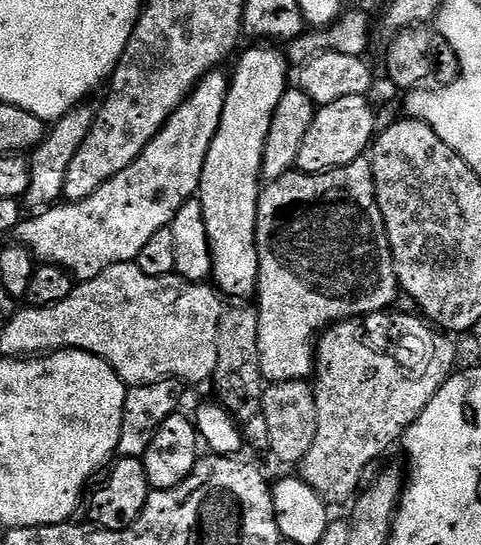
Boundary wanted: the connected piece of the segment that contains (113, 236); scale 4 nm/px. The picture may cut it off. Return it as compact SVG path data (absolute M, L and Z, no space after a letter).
M213 70L194 88L155 140L123 172L103 183L87 200L58 204L34 213L34 218L26 217L17 226L16 241L26 246L38 263L62 266L77 282L95 280L99 272L115 264L136 262L147 240L172 226L175 212L201 189L203 164L211 140L219 132L231 81L223 71Z

